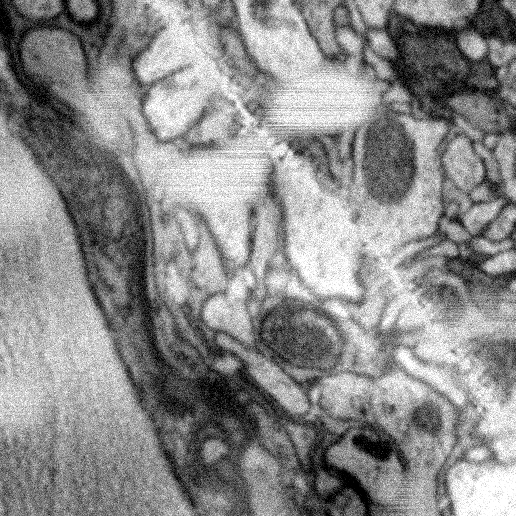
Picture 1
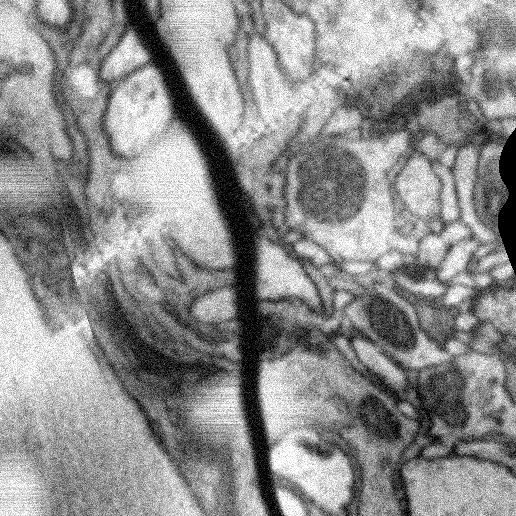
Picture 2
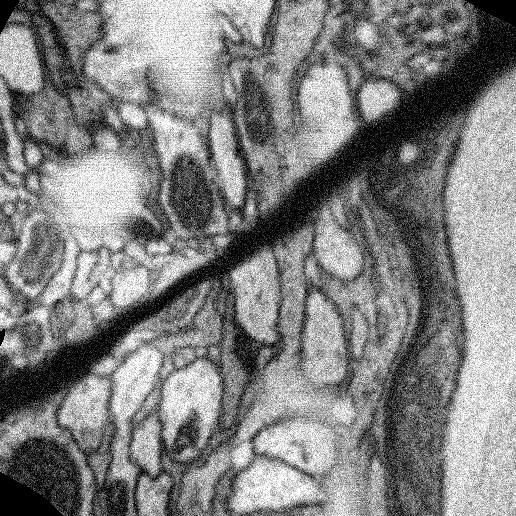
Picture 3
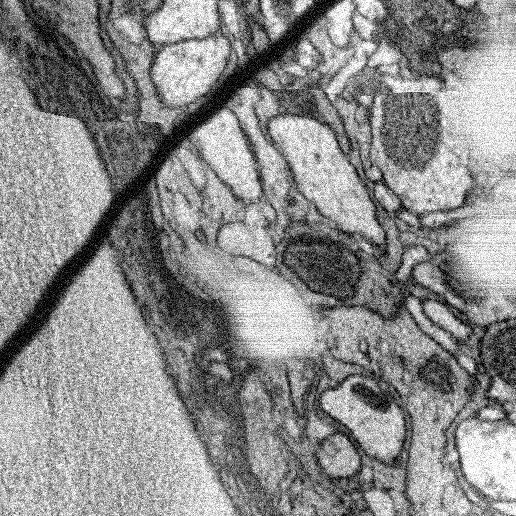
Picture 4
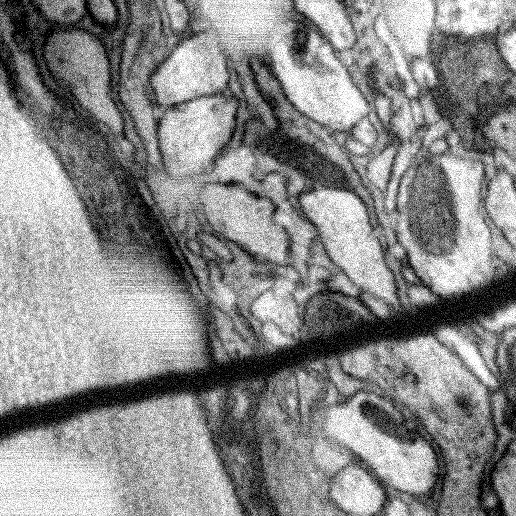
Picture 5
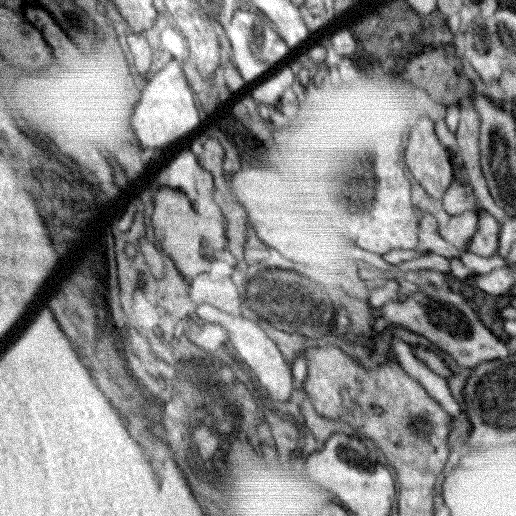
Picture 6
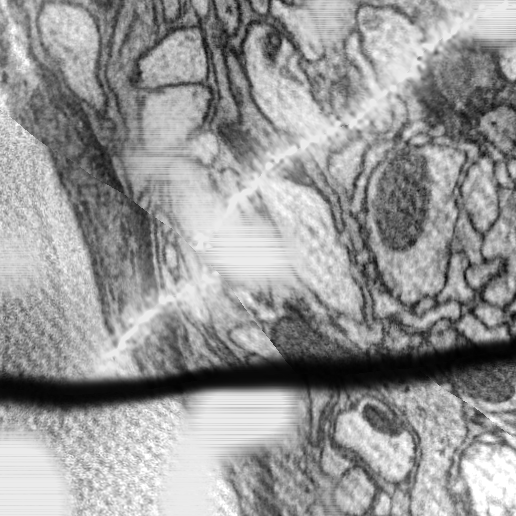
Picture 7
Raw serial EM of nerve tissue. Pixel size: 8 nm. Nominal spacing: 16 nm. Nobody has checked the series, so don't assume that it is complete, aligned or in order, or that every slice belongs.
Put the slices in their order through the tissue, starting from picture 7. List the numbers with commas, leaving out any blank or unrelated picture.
7, 5, 6, 1, 4, 2, 3

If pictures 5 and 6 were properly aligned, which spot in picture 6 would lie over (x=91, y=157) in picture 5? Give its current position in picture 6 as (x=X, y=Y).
(x=75, y=210)

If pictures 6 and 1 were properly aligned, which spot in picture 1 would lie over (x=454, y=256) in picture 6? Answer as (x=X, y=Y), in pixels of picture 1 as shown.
(x=465, y=239)

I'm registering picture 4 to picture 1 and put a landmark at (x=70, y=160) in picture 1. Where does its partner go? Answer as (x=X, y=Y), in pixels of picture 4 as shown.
(x=69, y=107)

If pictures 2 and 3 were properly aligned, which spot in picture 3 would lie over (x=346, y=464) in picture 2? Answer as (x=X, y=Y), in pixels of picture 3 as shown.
(x=302, y=98)

